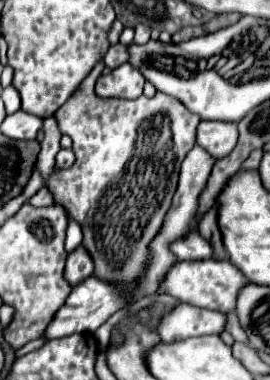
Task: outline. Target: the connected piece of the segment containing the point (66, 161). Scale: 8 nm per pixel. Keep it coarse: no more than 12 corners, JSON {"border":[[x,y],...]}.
{"border":[[62,148],[56,154],[56,168],[68,168],[74,162],[74,152]]}

